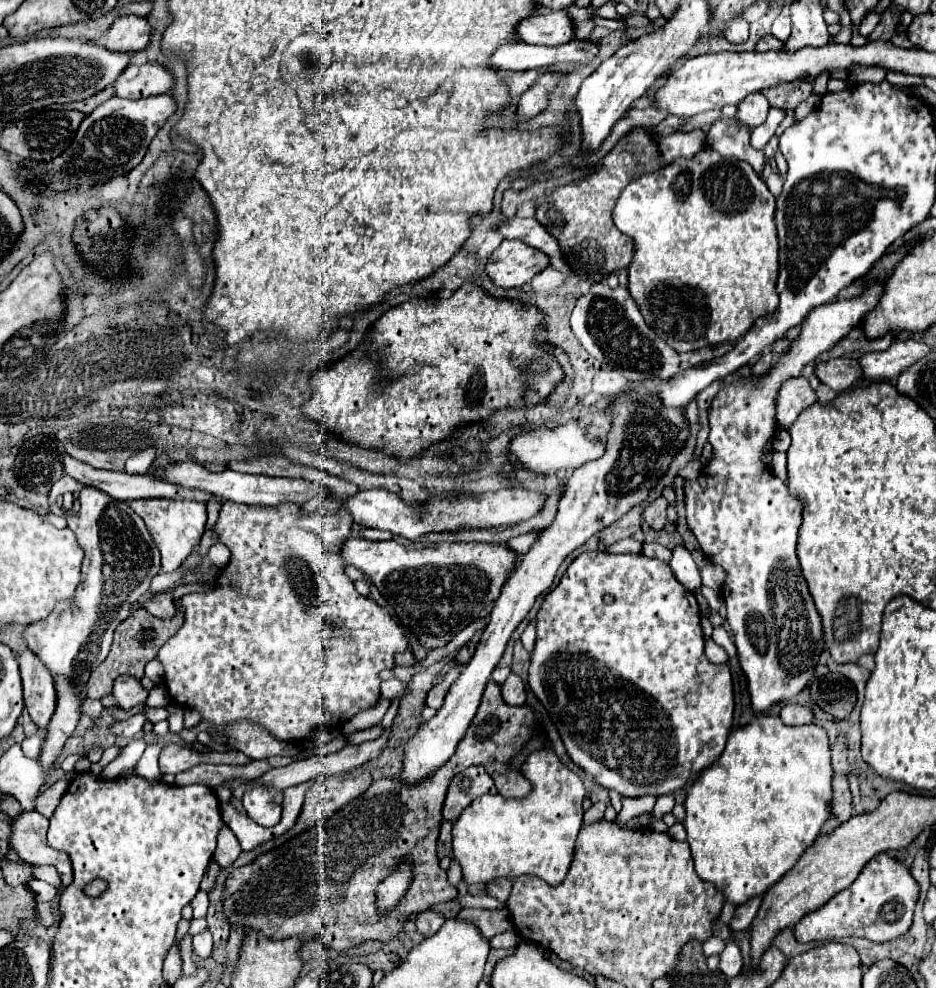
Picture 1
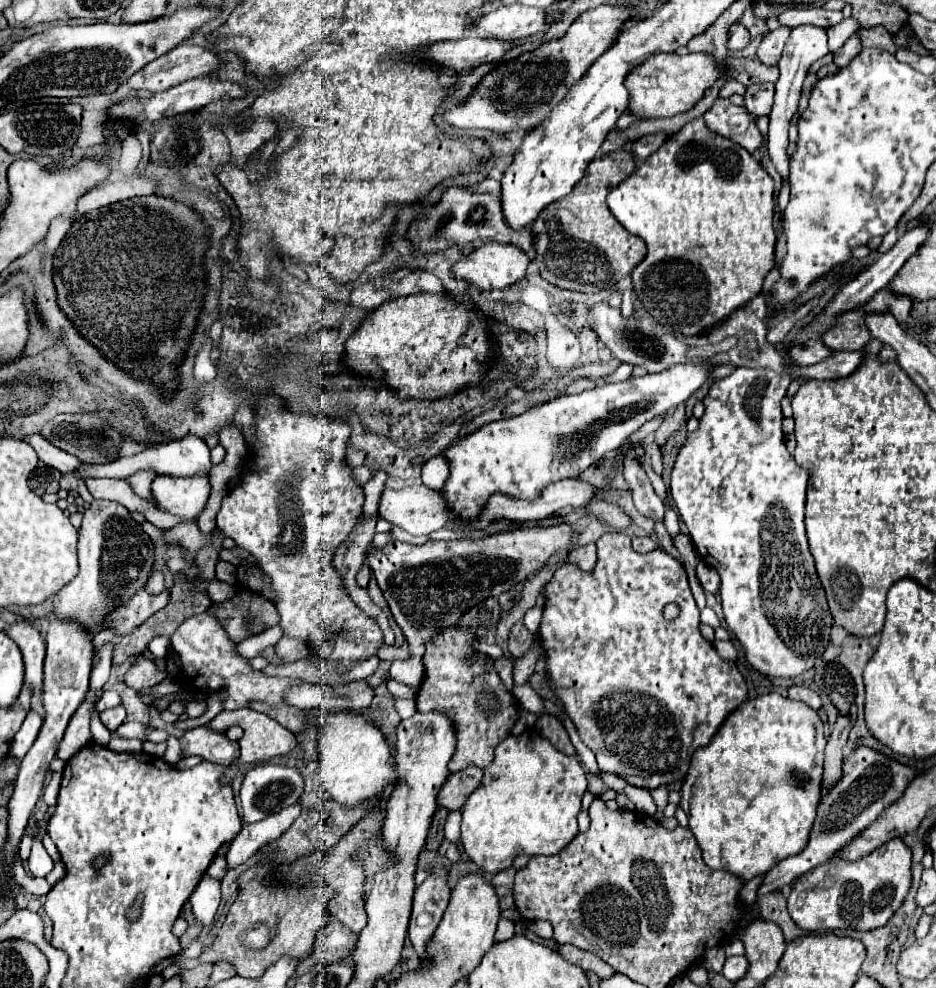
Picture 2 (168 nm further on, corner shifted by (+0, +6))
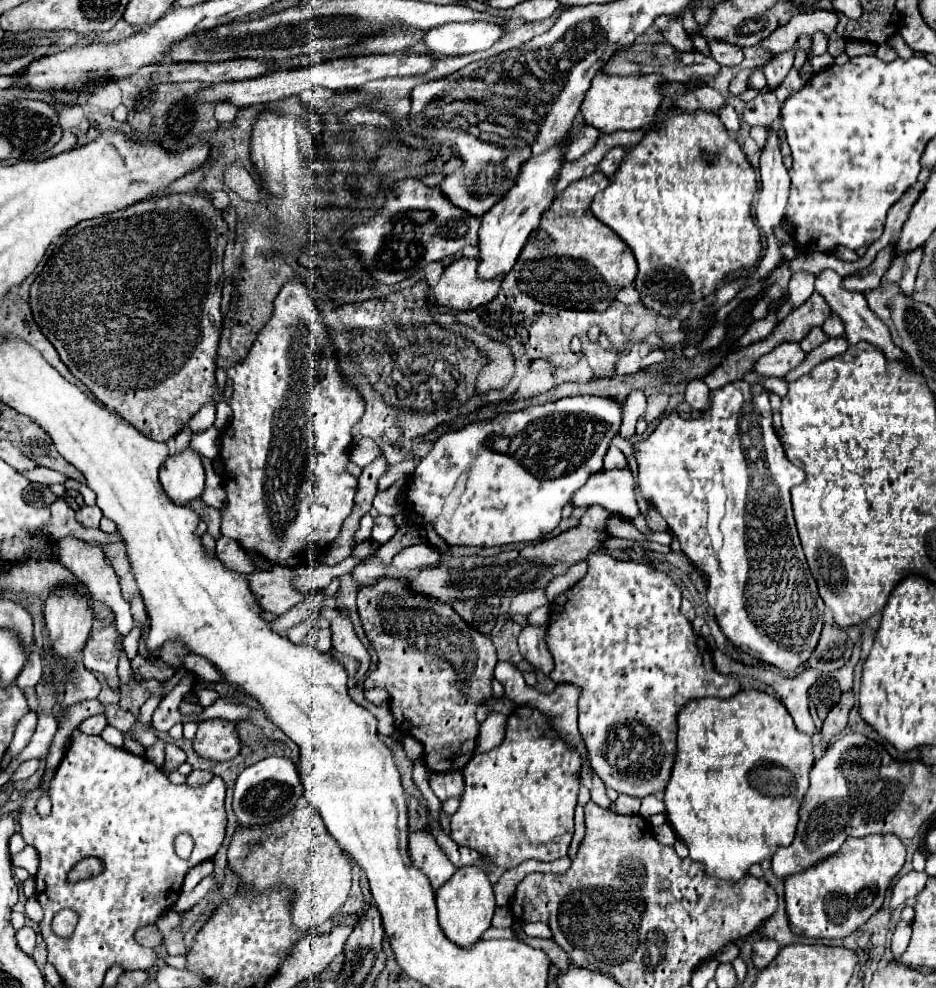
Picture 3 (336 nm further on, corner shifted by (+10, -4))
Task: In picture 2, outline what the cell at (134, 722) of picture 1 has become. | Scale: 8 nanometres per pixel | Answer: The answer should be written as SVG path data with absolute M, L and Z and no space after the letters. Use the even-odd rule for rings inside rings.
M122 705L112 707L112 709L106 709L106 711L100 713L100 721L102 721L110 731L116 731L116 729L124 723L124 719L126 719L126 711L124 711Z

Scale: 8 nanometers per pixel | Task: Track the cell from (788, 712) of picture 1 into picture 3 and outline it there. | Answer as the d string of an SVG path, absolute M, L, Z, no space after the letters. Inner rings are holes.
M744 667L744 673L760 679L762 683L766 683L774 689L774 693L780 697L780 701L784 703L784 707L788 709L796 727L802 733L812 735L816 731L812 717L810 717L810 707L806 705L806 693L808 693L810 685L820 677L820 671L808 667L798 677L782 677L782 675L772 673L772 671Z

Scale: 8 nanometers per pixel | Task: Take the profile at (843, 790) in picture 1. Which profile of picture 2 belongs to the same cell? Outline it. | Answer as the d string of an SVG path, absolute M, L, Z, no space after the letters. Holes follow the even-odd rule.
M850 713L840 715L836 719L834 731L828 737L826 743L826 751L824 751L824 787L830 789L830 783L838 781L840 777L840 769L842 769L842 757L844 757L844 747L848 741L848 733L850 733Z

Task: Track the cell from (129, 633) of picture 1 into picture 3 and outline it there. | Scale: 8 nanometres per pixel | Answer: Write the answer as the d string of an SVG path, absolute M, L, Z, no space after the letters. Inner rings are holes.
M200 497L194 499L194 501L188 503L188 505L190 505L192 509L196 509L198 515L202 517L202 521L208 525L208 531L206 531L206 533L210 533L214 539L220 539L220 537L222 537L222 533L220 533L220 511L216 511L216 509L212 509L212 507L208 507L208 505L204 505Z

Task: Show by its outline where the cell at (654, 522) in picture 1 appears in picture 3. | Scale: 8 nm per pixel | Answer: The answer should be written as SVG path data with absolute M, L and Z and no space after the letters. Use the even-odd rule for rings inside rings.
M610 447L608 449L608 453L606 453L606 457L604 457L604 469L608 469L608 471L614 471L614 469L624 469L628 463L626 463L626 457L624 457L624 453L618 449L618 447Z

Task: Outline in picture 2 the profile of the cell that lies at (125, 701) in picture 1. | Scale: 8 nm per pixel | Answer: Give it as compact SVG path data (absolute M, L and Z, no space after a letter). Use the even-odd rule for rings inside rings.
M138 655L126 673L126 685L134 691L142 691L146 687L158 685L162 679L166 679L166 675L168 673L164 669L158 669L158 665L152 659Z

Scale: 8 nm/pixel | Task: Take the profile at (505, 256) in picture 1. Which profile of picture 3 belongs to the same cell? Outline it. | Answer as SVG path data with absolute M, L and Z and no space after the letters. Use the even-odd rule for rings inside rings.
M462 257L444 269L432 295L436 303L446 309L470 311L494 301L500 285L502 279L480 279L480 275L476 275L476 259Z

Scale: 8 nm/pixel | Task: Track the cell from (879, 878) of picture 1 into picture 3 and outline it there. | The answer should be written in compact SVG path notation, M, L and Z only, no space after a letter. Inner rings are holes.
M896 835L846 839L842 849L800 875L786 879L784 901L790 929L812 939L844 939L880 911L890 881L898 875L906 849Z

